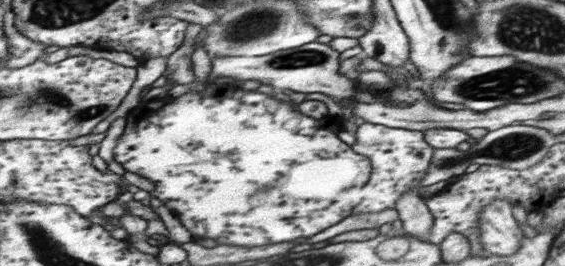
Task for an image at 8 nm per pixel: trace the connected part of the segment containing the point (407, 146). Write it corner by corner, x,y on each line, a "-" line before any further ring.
364,122
364,125
358,126
352,134
354,135
354,143
350,147
354,147
354,153
360,152
366,156
371,164
368,182
364,188
360,189
360,195
356,199
358,207
354,207
354,215
378,213
382,210
394,211
395,203
404,192
417,190
420,186
421,179
425,177
429,169
435,149
426,143
425,136
421,131
410,131
409,128
384,127

